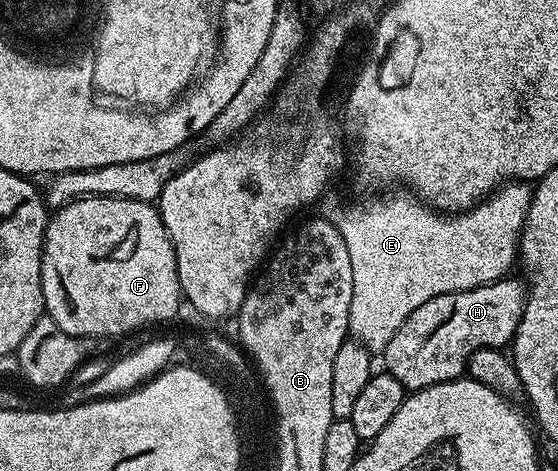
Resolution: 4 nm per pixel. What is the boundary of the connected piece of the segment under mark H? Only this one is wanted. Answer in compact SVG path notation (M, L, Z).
M506 278L496 280L487 286L479 286L475 290L459 290L451 294L439 294L439 298L431 298L431 302L423 302L411 316L396 330L395 336L388 342L383 353L384 371L389 372L407 390L416 390L442 384L466 375L471 354L480 348L504 349L512 341L525 309L525 293L520 279Z

